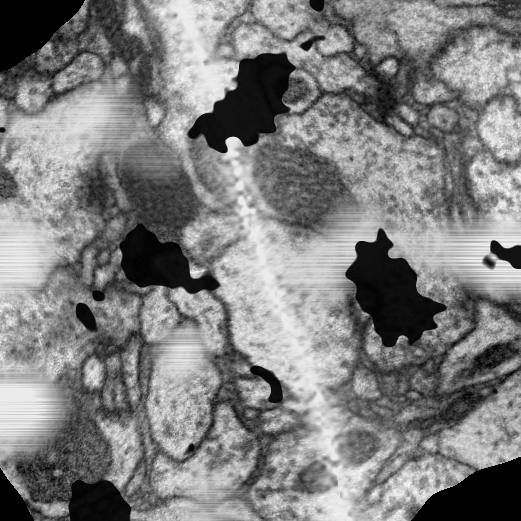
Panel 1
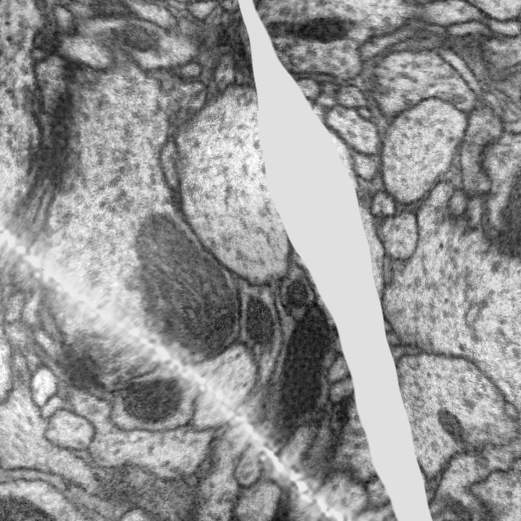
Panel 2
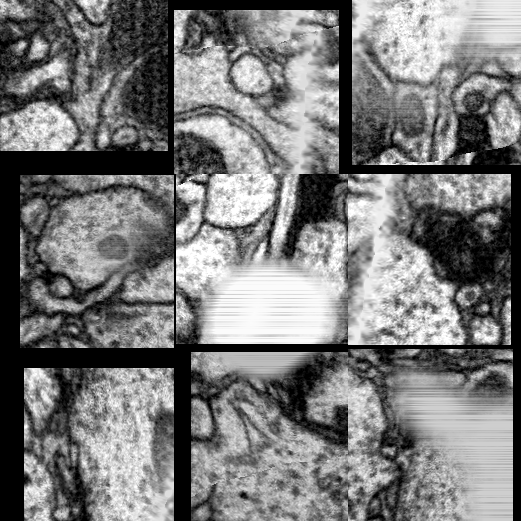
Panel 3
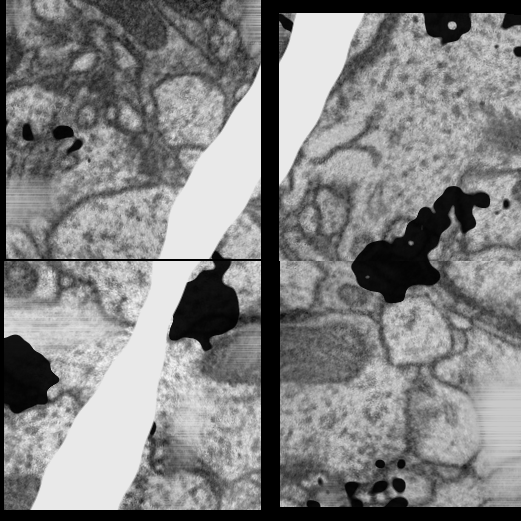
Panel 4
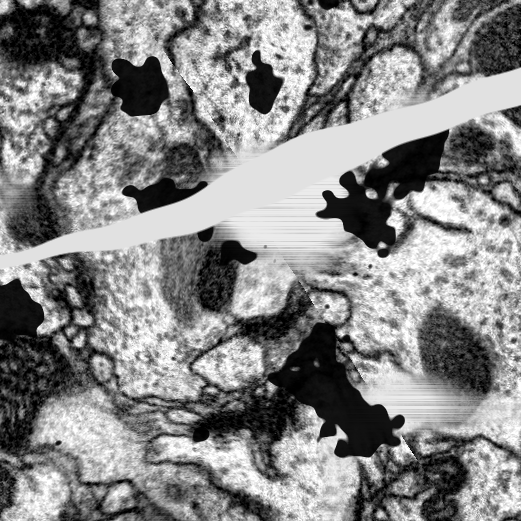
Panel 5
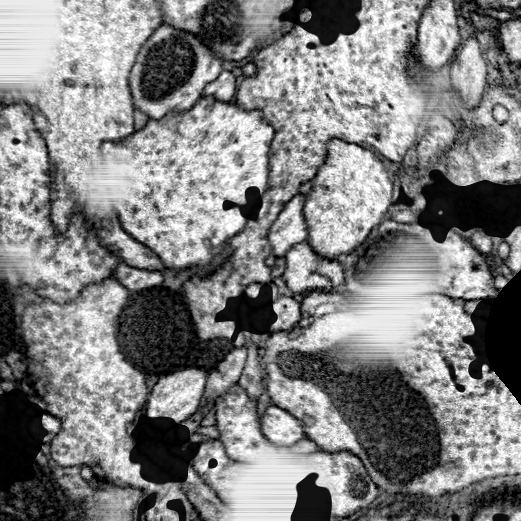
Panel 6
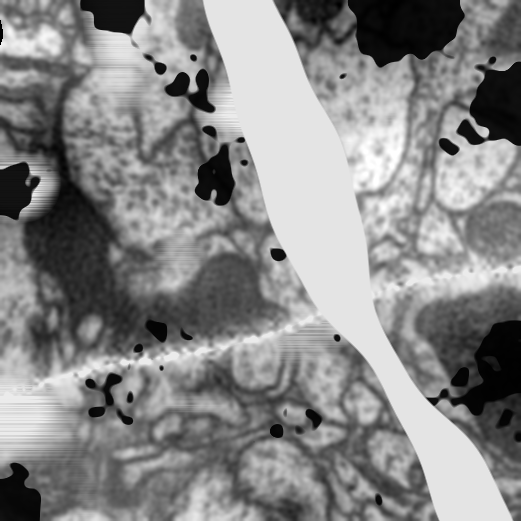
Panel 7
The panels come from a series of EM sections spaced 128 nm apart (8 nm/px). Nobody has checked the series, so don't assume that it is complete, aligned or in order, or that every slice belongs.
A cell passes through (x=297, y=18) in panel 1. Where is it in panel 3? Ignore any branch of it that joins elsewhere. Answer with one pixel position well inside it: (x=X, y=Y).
(x=250, y=75)

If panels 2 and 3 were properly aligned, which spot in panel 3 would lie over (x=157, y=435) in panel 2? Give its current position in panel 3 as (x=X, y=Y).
(x=328, y=72)

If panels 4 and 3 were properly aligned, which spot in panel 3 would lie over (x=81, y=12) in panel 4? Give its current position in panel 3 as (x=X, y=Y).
(x=105, y=0)

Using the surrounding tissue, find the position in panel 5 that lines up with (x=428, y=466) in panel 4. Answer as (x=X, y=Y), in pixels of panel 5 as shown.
(x=111, y=396)

